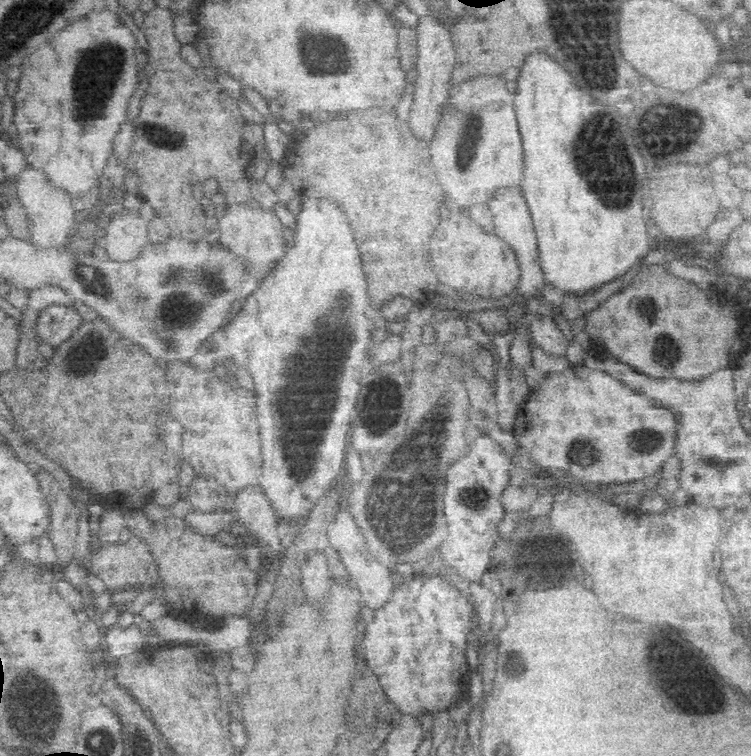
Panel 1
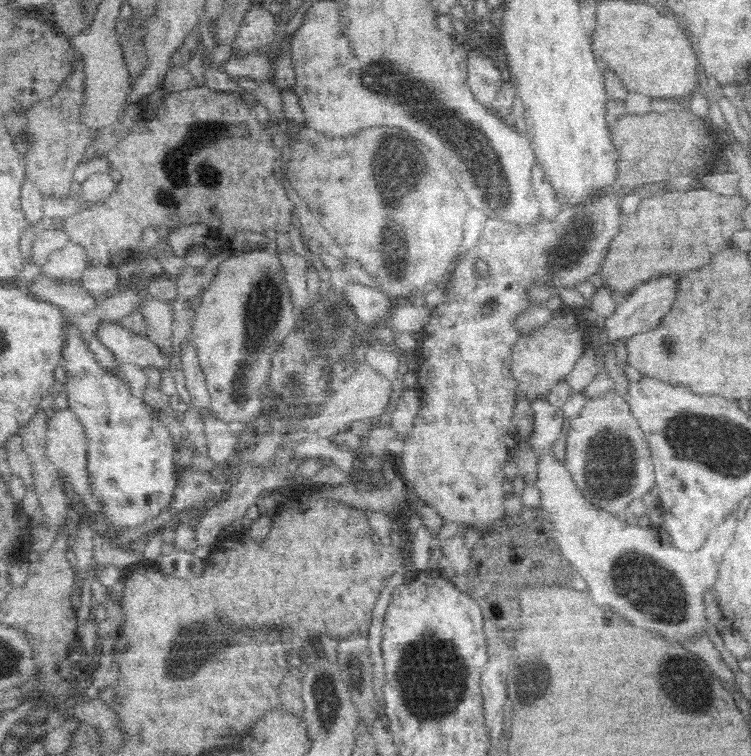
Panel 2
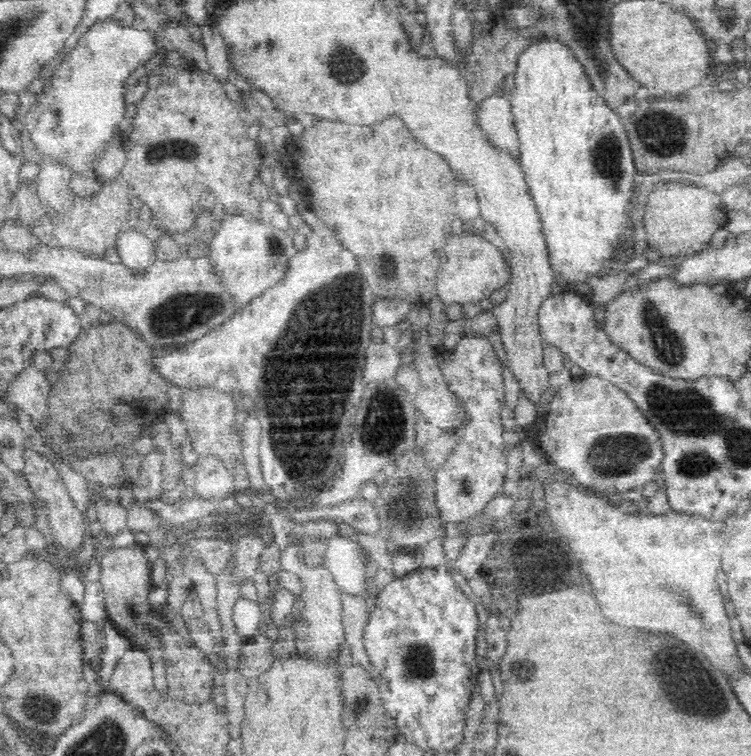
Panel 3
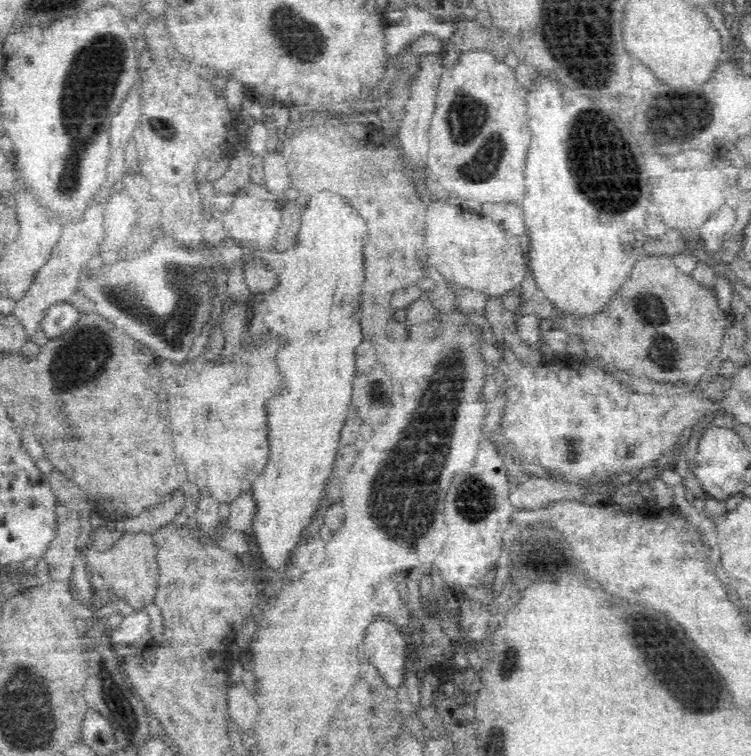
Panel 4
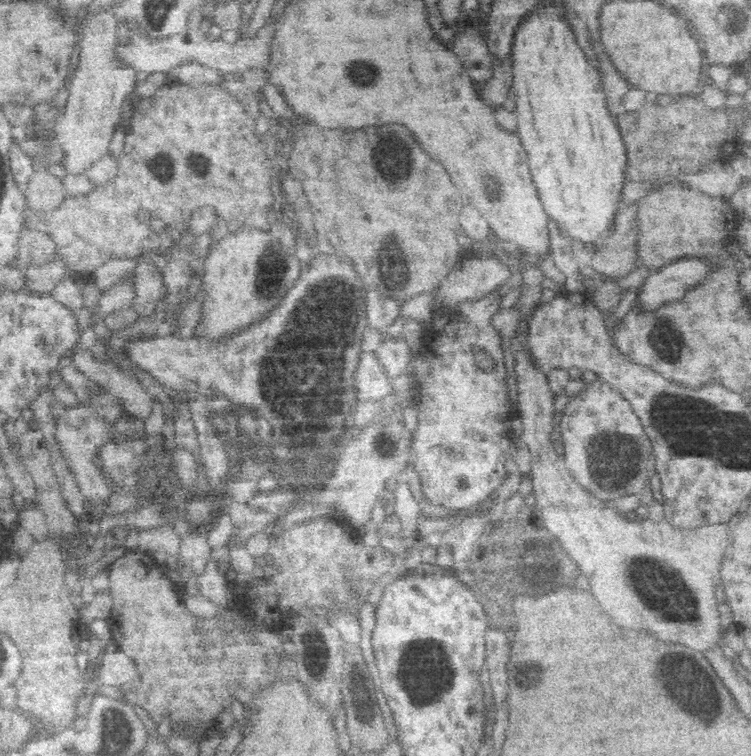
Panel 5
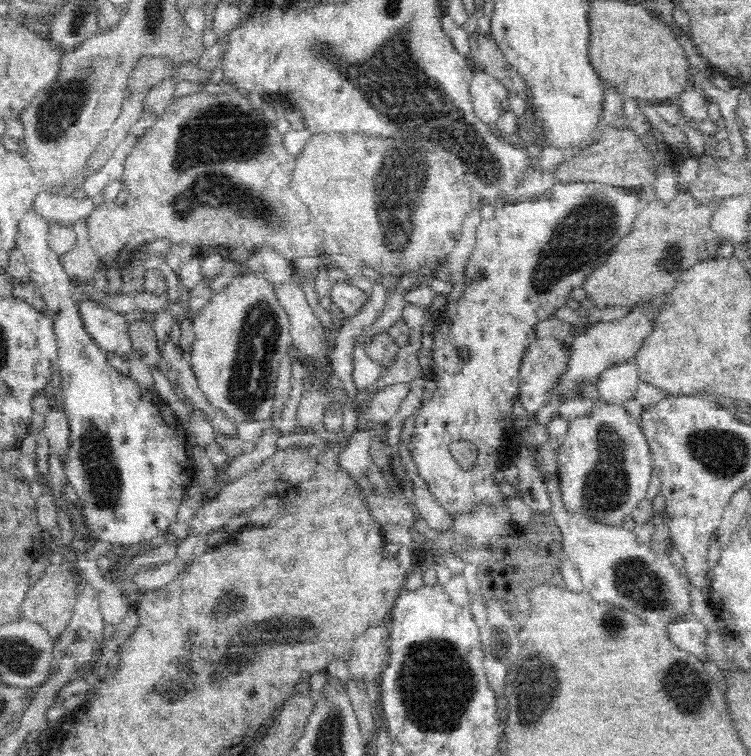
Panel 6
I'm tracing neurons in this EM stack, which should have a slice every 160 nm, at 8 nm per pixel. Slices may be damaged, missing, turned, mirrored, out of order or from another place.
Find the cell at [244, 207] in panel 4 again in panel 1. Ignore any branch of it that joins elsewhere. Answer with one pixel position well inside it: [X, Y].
[248, 229]

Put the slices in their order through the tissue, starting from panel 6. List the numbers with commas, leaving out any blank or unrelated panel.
6, 2, 5, 3, 1, 4

